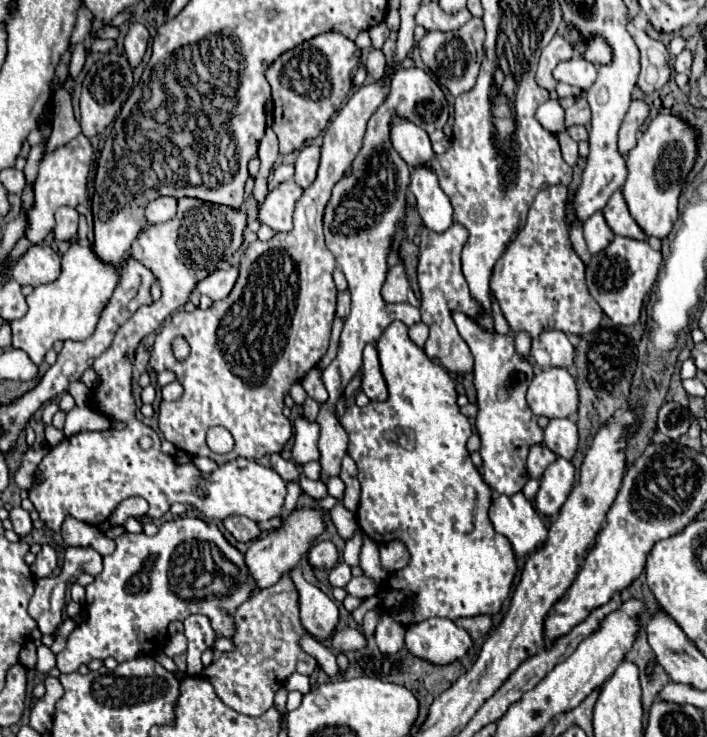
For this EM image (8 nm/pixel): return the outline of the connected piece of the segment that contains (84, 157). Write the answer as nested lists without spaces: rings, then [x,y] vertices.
[[[78,134],[68,144],[48,152],[44,158],[44,164],[40,164],[40,172],[34,184],[34,196],[36,196],[36,208],[32,208],[32,216],[28,216],[28,238],[32,244],[42,244],[44,236],[52,232],[54,228],[54,212],[60,206],[82,202],[88,198],[88,174],[90,174],[90,162],[94,158],[94,150],[90,140],[84,134]]]

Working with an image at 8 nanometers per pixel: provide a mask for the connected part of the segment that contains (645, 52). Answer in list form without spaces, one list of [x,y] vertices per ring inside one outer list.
[[[628,24],[628,30],[632,32],[636,46],[642,54],[642,70],[638,78],[638,86],[650,94],[654,90],[660,90],[668,78],[670,78],[670,52],[666,46],[654,38],[650,38],[644,30],[634,30],[634,24]]]

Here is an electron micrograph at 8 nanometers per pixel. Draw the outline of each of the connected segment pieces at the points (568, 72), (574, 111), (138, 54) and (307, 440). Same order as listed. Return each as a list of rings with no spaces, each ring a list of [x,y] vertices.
[[[574,56],[566,62],[560,62],[554,68],[554,78],[560,82],[566,82],[570,86],[578,86],[578,88],[590,88],[596,80],[596,66],[580,56]]]
[[[578,100],[570,108],[566,108],[566,126],[570,128],[574,124],[582,124],[582,126],[590,124],[590,106],[586,100]]]
[[[138,22],[130,24],[130,30],[124,40],[124,50],[126,50],[128,62],[132,64],[132,68],[136,68],[142,62],[146,46],[148,46],[148,38],[150,38],[150,34],[142,24],[138,24]]]
[[[302,416],[296,418],[294,420],[294,446],[292,446],[290,462],[304,464],[308,460],[318,460],[320,458],[318,438],[320,438],[318,422],[308,422]]]

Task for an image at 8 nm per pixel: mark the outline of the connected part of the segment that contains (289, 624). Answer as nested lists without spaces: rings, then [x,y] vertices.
[[[284,574],[276,586],[256,592],[236,608],[232,636],[234,650],[222,652],[204,674],[224,704],[246,716],[262,716],[274,704],[276,690],[286,684],[292,672],[314,672],[316,660],[300,648],[300,638],[304,634],[308,632],[302,628],[298,616],[298,588],[290,574]]]

